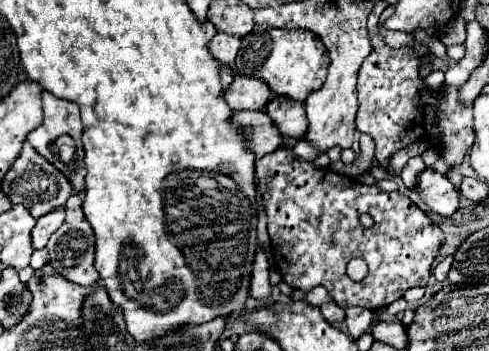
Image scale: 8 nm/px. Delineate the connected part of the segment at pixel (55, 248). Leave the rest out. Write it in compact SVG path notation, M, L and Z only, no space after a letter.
M73 194L67 204L67 216L65 222L61 224L61 228L49 238L47 250L49 250L49 264L63 274L69 282L75 282L79 286L93 286L99 282L97 278L97 270L93 270L93 254L95 254L95 238L93 238L93 230L89 226L89 222L83 216L83 198L79 194Z

